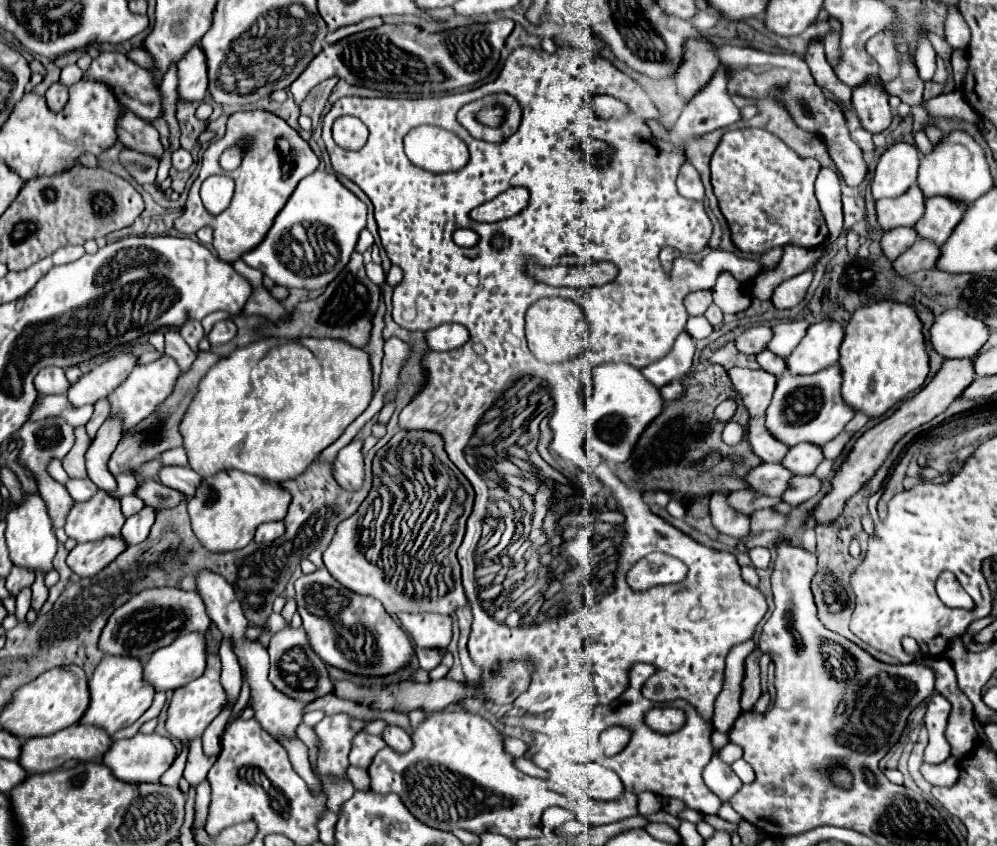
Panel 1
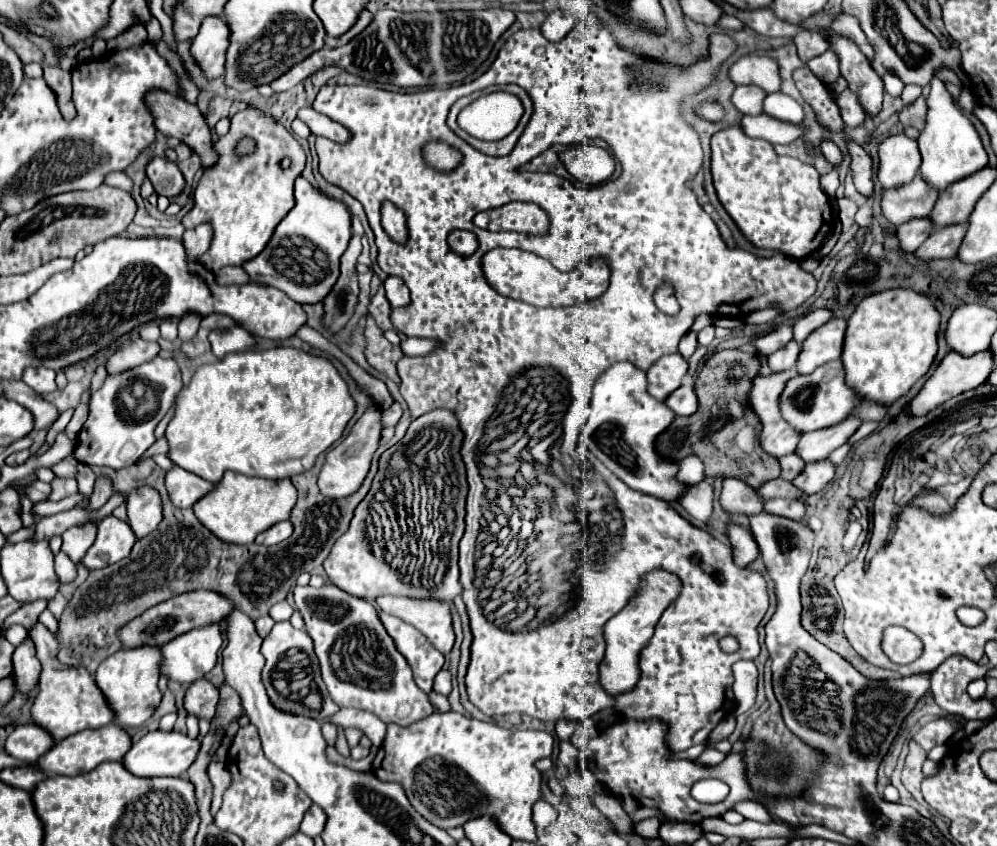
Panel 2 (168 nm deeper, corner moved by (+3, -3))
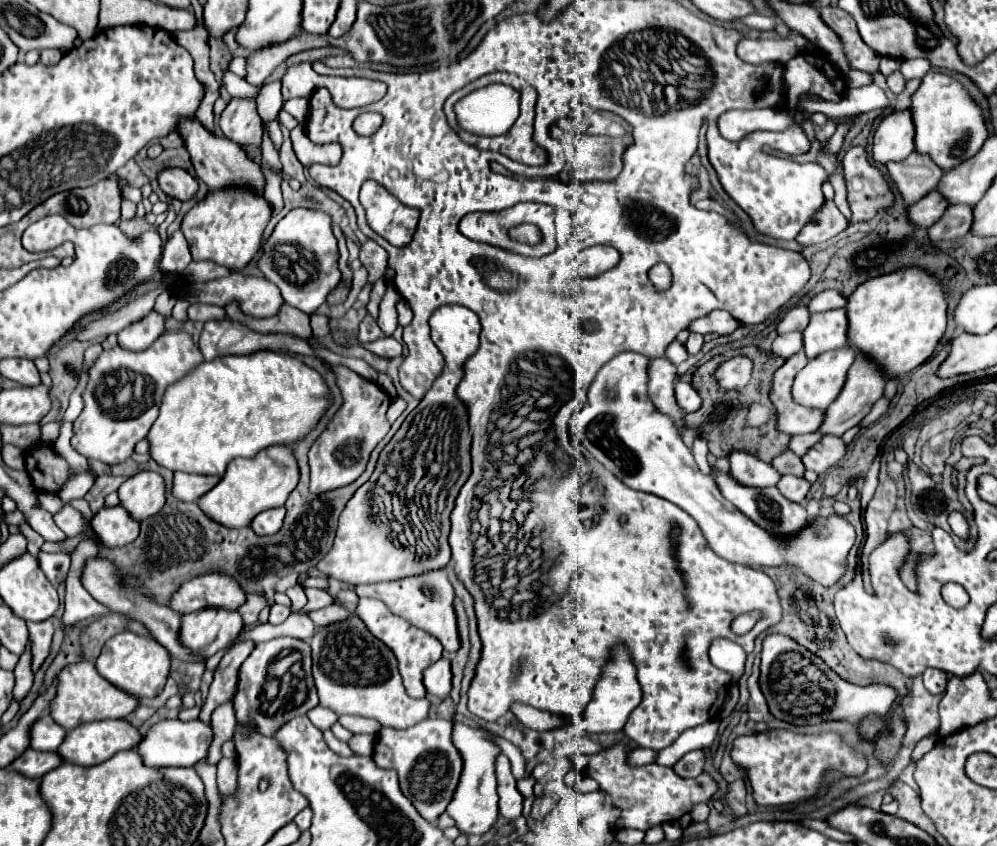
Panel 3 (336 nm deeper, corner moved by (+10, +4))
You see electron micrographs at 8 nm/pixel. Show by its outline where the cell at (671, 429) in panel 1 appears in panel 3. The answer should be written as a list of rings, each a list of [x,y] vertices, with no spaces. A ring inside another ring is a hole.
[[[744,346],[744,348],[736,348],[736,350],[728,350],[724,354],[712,356],[708,362],[704,362],[702,366],[696,368],[696,372],[692,376],[692,386],[698,390],[698,394],[702,398],[702,406],[700,406],[700,410],[696,410],[692,414],[686,414],[684,424],[686,424],[686,428],[696,428],[700,432],[700,436],[708,442],[710,454],[714,454],[716,458],[722,458],[722,456],[728,456],[736,450],[742,450],[742,452],[748,452],[748,454],[760,458],[762,462],[770,462],[772,458],[776,458],[780,452],[786,450],[784,444],[788,444],[790,436],[784,436],[784,434],[776,432],[776,424],[770,422],[770,424],[764,424],[760,428],[752,428],[752,426],[746,424],[748,404],[760,402],[760,404],[770,406],[768,388],[770,388],[772,374],[774,374],[774,370],[778,368],[780,362],[784,362],[784,360],[778,358],[778,356],[772,356],[770,352],[760,352],[754,346]],[[736,354],[742,354],[742,356],[748,356],[748,358],[754,360],[754,374],[752,374],[754,382],[748,384],[740,392],[726,392],[718,386],[718,382],[714,378],[714,370],[720,362],[724,362],[726,358],[736,356]]]

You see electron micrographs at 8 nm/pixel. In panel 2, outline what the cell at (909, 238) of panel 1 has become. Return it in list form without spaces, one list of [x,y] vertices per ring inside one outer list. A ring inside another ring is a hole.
[[[929,217],[923,219],[911,219],[909,223],[899,225],[897,237],[903,251],[915,251],[931,233],[935,231],[935,225],[929,221]]]

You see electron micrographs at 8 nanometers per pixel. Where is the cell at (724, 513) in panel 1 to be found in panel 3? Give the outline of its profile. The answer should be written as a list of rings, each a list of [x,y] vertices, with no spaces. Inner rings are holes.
[[[746,452],[730,454],[730,476],[748,488],[768,488],[774,486],[780,478],[770,464]]]

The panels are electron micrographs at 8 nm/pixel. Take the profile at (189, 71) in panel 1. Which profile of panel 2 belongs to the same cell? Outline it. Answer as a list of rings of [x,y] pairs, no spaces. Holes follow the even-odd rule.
[[[207,17],[193,39],[191,53],[207,77],[221,77],[229,43],[229,27],[223,17]]]

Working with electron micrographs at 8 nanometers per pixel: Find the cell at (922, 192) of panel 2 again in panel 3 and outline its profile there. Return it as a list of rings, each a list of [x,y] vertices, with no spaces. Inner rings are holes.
[[[912,152],[902,162],[886,164],[886,168],[906,206],[916,204],[920,198],[932,192],[944,174],[940,168],[936,168],[936,164],[932,164],[932,160],[928,160],[928,156],[920,156],[918,152]]]

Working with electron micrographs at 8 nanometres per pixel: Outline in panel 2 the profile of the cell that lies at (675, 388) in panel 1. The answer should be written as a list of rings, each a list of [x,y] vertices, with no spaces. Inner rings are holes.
[[[681,385],[679,389],[675,389],[675,391],[665,399],[665,405],[671,407],[671,409],[673,409],[677,415],[681,415],[681,417],[693,415],[693,413],[697,411],[697,407],[699,407],[693,385]]]

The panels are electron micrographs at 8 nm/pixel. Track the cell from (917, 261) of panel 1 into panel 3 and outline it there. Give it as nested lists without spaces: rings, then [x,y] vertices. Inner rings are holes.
[[[954,204],[948,206],[944,216],[928,228],[928,238],[936,244],[940,240],[954,240],[962,238],[964,234],[970,232],[972,226],[972,206],[966,204]]]

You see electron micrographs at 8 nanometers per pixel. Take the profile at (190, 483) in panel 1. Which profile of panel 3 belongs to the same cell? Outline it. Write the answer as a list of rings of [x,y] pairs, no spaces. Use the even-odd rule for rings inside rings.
[[[174,472],[172,480],[172,494],[178,500],[198,500],[204,492],[214,488],[218,484],[218,476],[200,476],[200,474],[186,474],[186,472]]]

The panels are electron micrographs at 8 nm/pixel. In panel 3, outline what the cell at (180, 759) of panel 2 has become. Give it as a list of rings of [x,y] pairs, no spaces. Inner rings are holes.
[[[162,720],[148,728],[142,736],[140,744],[136,746],[138,754],[142,756],[146,766],[152,768],[166,768],[166,766],[194,766],[208,754],[208,746],[212,742],[212,728],[200,720],[182,722],[182,720]]]

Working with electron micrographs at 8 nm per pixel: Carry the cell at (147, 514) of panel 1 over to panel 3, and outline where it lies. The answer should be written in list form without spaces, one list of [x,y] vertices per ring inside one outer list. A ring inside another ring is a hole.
[[[138,472],[128,478],[120,488],[120,506],[124,506],[130,516],[142,522],[148,516],[154,516],[166,502],[166,486],[160,474],[156,472]]]

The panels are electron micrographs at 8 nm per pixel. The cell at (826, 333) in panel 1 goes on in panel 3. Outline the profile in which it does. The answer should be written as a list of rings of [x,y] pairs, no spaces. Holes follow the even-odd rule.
[[[828,310],[820,312],[816,316],[810,316],[810,322],[806,326],[804,334],[804,354],[808,360],[820,356],[828,350],[838,350],[848,344],[846,338],[848,320],[846,310]]]

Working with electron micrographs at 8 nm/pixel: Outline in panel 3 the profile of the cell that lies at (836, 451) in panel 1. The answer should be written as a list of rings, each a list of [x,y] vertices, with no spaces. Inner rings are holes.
[[[880,398],[874,406],[872,406],[872,410],[864,416],[864,420],[860,422],[860,426],[862,428],[866,428],[866,426],[870,426],[870,424],[874,424],[886,410],[888,410],[888,406],[890,406],[890,402],[888,400],[884,400],[884,398]]]

